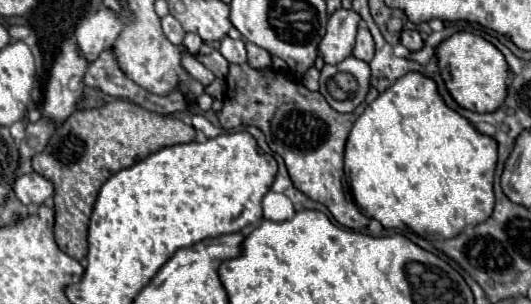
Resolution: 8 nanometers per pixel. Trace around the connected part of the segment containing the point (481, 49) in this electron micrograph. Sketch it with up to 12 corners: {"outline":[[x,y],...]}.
{"outline":[[467,31],[437,47],[459,107],[491,113],[507,95],[501,51]]}

